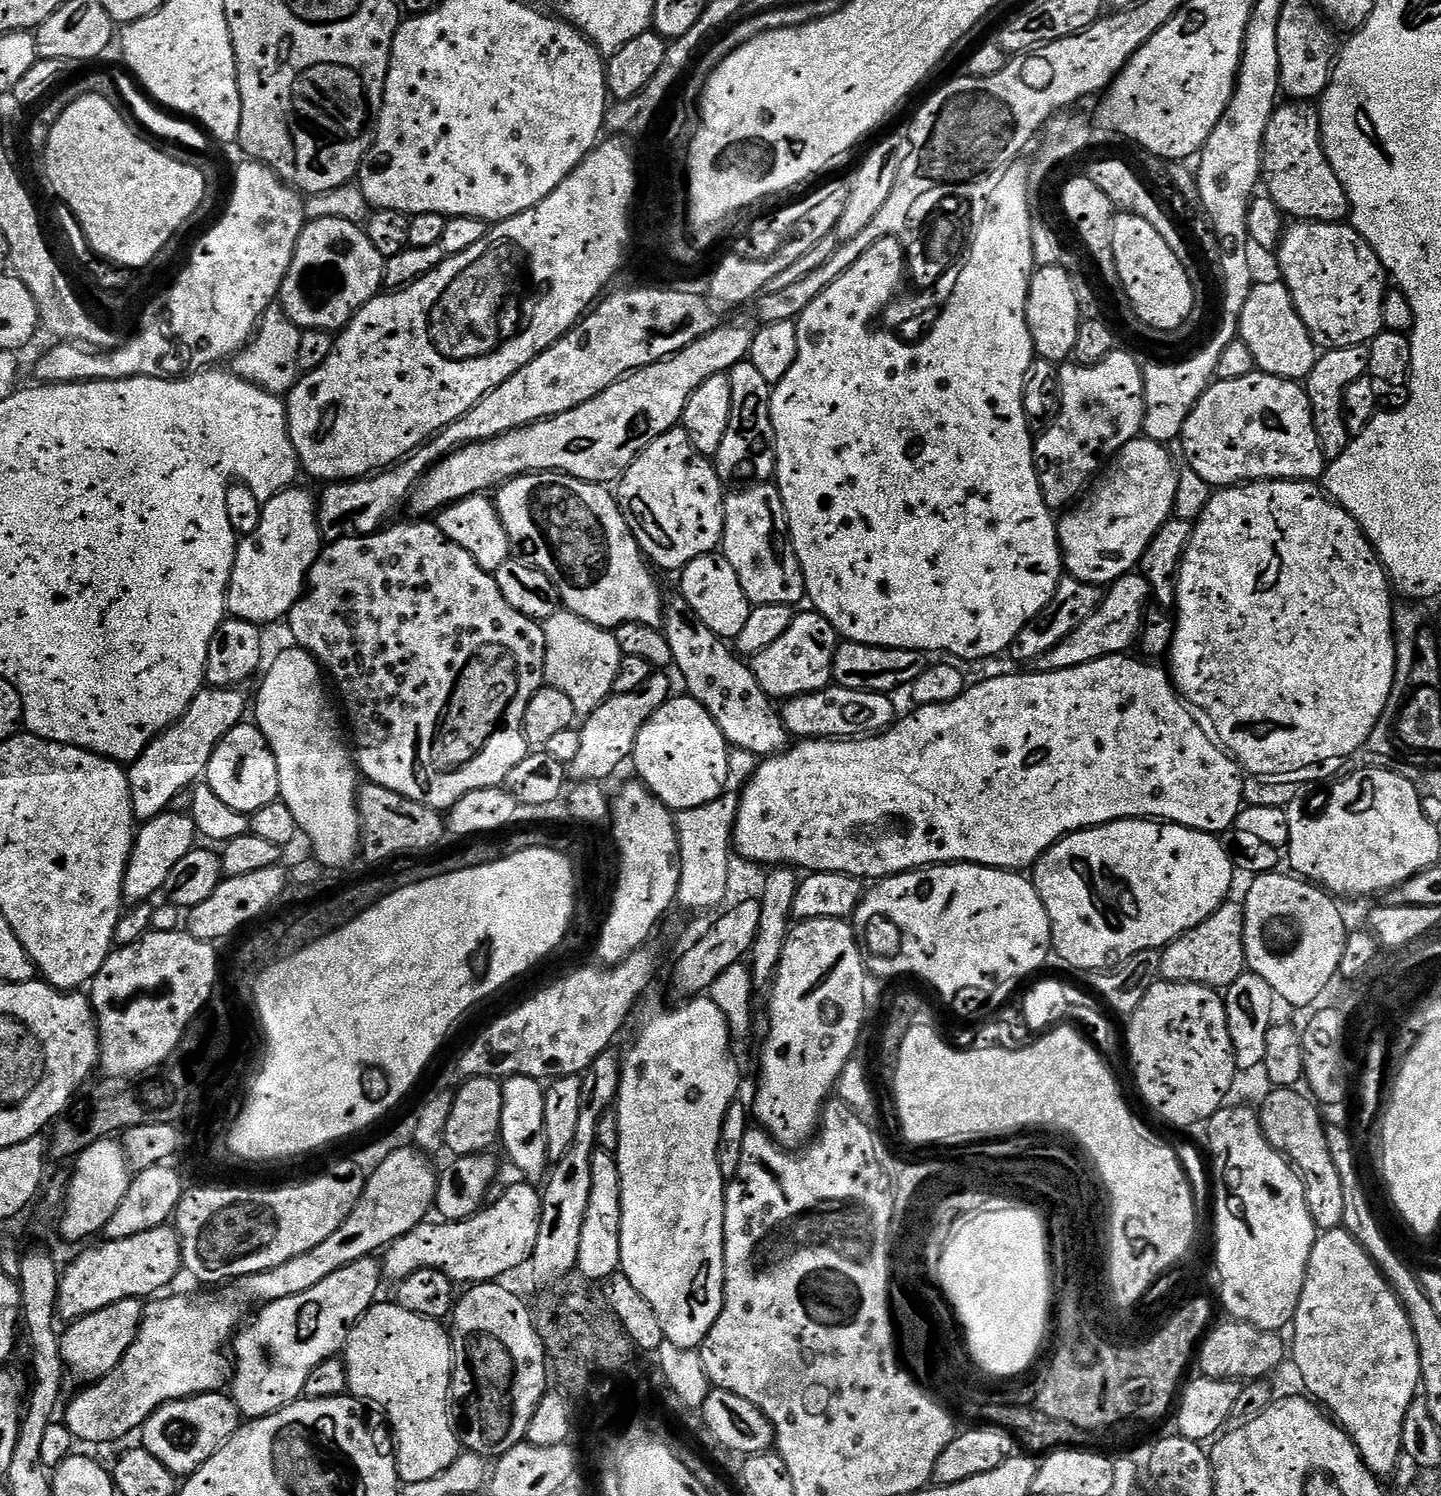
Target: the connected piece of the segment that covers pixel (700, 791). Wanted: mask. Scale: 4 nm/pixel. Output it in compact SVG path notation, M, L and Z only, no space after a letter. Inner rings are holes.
M687 694L669 698L642 726L630 757L639 783L645 784L673 813L706 806L722 796L730 784L730 745L714 718Z

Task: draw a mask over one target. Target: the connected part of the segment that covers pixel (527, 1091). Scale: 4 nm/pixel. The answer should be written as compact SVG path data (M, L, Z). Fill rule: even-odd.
M510 1076L501 1083L502 1122L499 1143L504 1144L504 1152L512 1159L512 1164L521 1172L521 1177L543 1177L549 1171L550 1161L546 1146L546 1102L545 1085L529 1076Z

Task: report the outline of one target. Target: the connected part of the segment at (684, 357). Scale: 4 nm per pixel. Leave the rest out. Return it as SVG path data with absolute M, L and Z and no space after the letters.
M723 323L680 352L640 368L637 372L629 372L617 384L611 384L605 392L590 398L590 402L574 410L566 410L566 414L551 416L548 420L539 420L526 425L525 428L510 430L493 440L467 444L465 448L452 452L445 460L439 460L416 484L416 490L410 497L410 508L412 504L412 512L416 515L413 517L431 517L428 516L431 512L436 514L447 508L449 504L458 503L459 500L491 493L499 489L500 485L507 480L527 476L529 472L564 472L567 476L605 486L611 485L611 480L612 483L619 481L634 462L634 458L638 458L638 454L646 450L646 446L650 446L654 438L666 434L681 423L686 402L690 402L690 394L694 394L694 390L698 390L698 386L706 382L706 378L725 375L731 372L734 366L749 359L753 335L753 329L751 327L748 329L744 324L724 325Z

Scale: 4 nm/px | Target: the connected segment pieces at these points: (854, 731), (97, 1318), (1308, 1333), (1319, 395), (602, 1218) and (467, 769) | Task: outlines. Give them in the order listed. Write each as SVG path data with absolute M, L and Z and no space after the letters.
M829 686L823 692L811 692L794 696L782 704L784 725L789 737L800 740L843 740L863 738L883 733L898 719L896 704L891 695L882 692L846 690L839 686Z
M123 1300L122 1302L114 1302L114 1306L106 1306L102 1310L98 1310L89 1316L83 1316L80 1320L73 1320L67 1325L68 1329L63 1329L60 1338L60 1356L64 1360L65 1365L76 1376L88 1380L84 1382L95 1382L100 1380L106 1374L110 1374L120 1365L120 1359L126 1354L126 1350L134 1342L134 1338L140 1329L140 1323L144 1317L144 1304L138 1300Z
M1344 1227L1329 1228L1321 1231L1316 1238L1316 1245L1310 1254L1310 1262L1306 1270L1306 1278L1302 1286L1302 1298L1298 1302L1296 1317L1292 1319L1290 1333L1292 1332L1292 1344L1290 1340L1290 1360L1296 1363L1296 1372L1300 1375L1300 1380L1304 1383L1303 1391L1309 1397L1314 1398L1315 1403L1323 1406L1334 1417L1337 1424L1344 1429L1349 1438L1354 1442L1354 1446L1360 1452L1364 1464L1371 1472L1375 1472L1377 1477L1391 1477L1395 1473L1404 1447L1402 1446L1402 1426L1406 1418L1406 1410L1410 1410L1412 1401L1417 1399L1421 1391L1420 1382L1420 1359L1418 1358L1418 1342L1414 1342L1414 1330L1410 1326L1410 1318L1406 1310L1400 1304L1400 1300L1388 1285L1388 1280L1380 1272L1380 1267L1372 1261L1370 1254L1353 1238Z
M1351 344L1345 348L1329 347L1327 351L1321 351L1317 355L1314 370L1306 381L1306 391L1310 398L1314 430L1318 434L1320 449L1324 451L1325 461L1331 462L1348 449L1350 433L1344 412L1344 399L1355 380L1369 375L1371 350L1368 344Z
M603 1150L593 1152L590 1180L592 1182L590 1206L586 1210L586 1218L582 1224L582 1242L578 1242L576 1267L583 1279L607 1282L620 1272L620 1259L622 1258L620 1175L613 1153Z
M412 523L416 524L396 524L393 528L385 526L372 536L355 536L328 544L321 551L315 566L308 571L304 595L288 613L286 624L292 627L292 636L296 639L293 641L320 661L327 675L336 679L337 690L344 695L343 711L346 716L348 711L352 728L356 731L354 764L359 775L367 783L385 787L424 807L451 810L462 798L466 798L466 794L470 794L470 790L501 787L507 781L510 770L528 756L530 745L524 733L524 719L530 698L534 698L539 688L545 687L546 634L537 621L514 610L514 606L502 598L495 575L482 570L482 566L478 566L478 562L474 562L462 546L448 540L439 523Z

